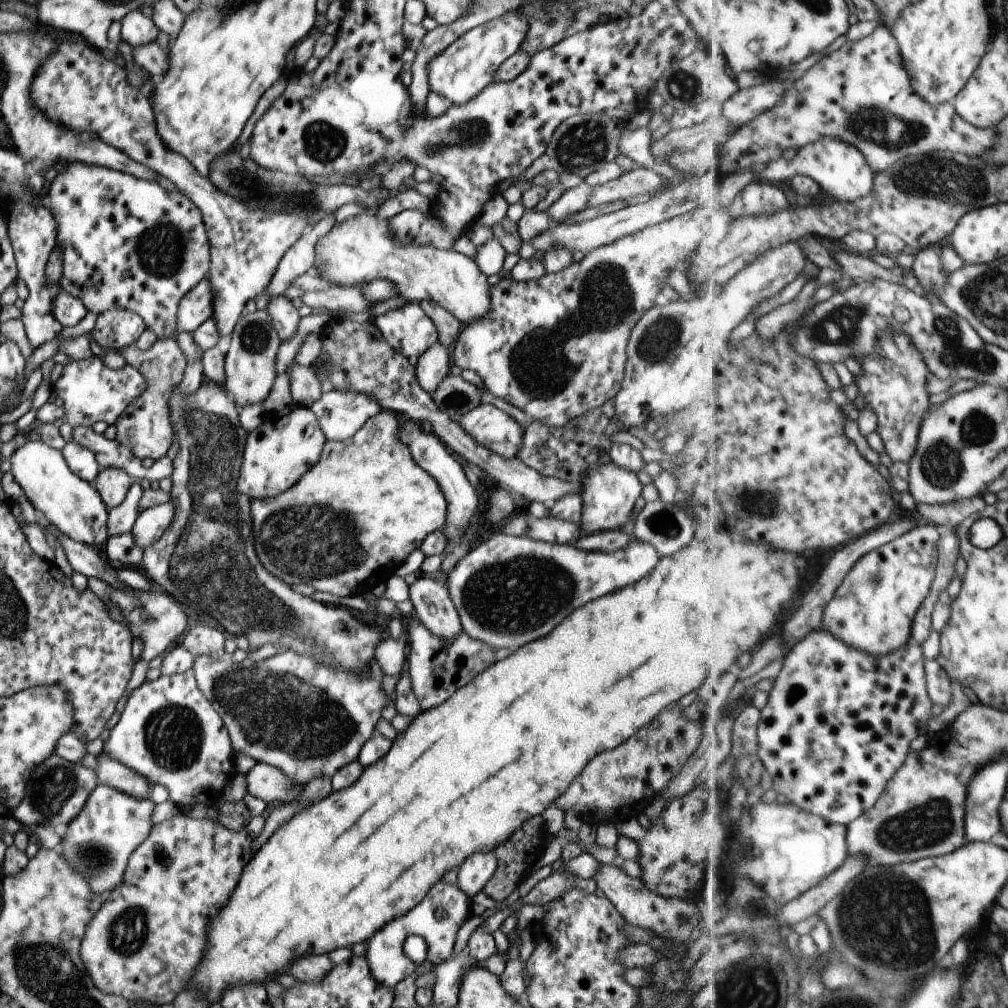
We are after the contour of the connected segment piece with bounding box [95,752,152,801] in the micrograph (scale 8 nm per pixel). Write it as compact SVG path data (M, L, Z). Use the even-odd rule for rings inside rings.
M104 752L97 757L98 767L96 774L98 784L106 785L120 792L125 792L135 799L149 799L151 783L147 778L125 767L121 762L112 760Z

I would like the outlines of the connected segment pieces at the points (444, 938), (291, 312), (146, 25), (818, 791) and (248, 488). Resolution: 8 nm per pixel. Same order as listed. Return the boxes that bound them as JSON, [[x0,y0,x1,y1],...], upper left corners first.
[[365,880,471,989],[266,295,301,342],[121,11,158,48],[759,629,933,825],[237,402,326,500]]

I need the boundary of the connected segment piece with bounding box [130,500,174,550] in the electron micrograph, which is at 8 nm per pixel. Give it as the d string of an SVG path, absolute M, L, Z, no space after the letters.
M172 501L139 512L132 533L134 542L144 550L154 544L174 518Z

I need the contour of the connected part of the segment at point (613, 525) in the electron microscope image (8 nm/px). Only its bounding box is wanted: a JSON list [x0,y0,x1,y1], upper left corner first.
[579,460,643,534]

